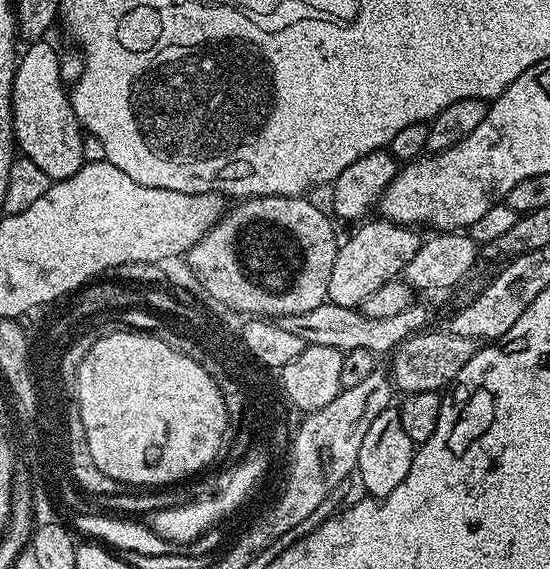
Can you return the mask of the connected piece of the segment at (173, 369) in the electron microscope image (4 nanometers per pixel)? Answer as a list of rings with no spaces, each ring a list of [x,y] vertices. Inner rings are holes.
[[[120,330],[119,334],[95,337],[80,364],[78,406],[92,459],[101,472],[130,488],[182,482],[212,465],[214,457],[221,452],[230,426],[227,399],[219,383],[196,360],[186,354],[173,354],[172,348],[162,346],[153,333]]]

